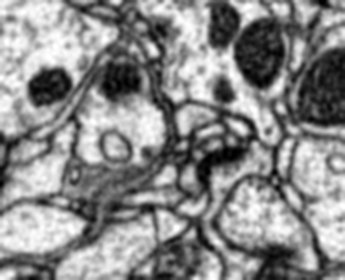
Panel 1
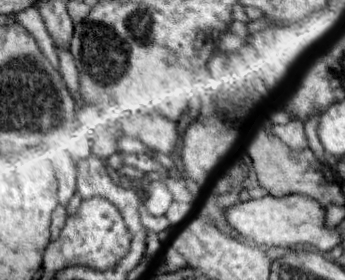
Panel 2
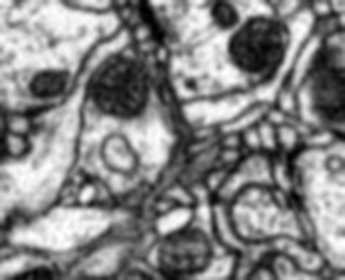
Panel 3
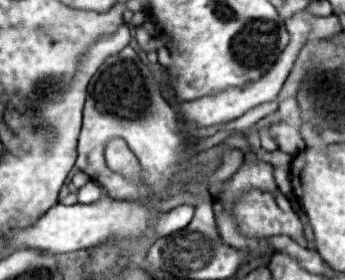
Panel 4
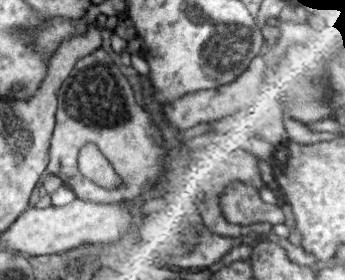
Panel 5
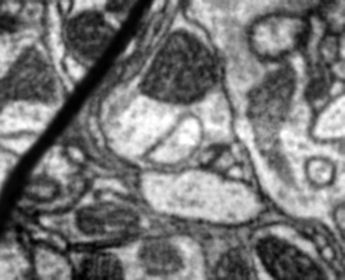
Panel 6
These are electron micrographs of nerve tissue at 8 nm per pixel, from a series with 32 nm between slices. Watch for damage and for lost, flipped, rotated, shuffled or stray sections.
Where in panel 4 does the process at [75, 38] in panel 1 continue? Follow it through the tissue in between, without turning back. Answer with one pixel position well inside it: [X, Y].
[30, 48]

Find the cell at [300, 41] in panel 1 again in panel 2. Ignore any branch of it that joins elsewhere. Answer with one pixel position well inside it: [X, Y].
[68, 71]

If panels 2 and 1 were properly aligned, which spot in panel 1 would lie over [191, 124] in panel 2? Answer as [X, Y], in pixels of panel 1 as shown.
[161, 105]

